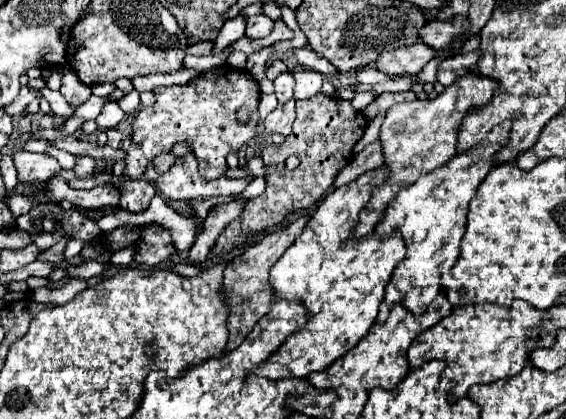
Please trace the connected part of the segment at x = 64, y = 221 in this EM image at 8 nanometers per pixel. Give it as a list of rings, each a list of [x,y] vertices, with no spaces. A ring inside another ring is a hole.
[[[56,202],[32,206],[28,214],[18,216],[16,224],[42,252],[54,246],[62,236],[72,236],[82,242],[92,242],[100,236],[100,228],[94,220],[76,210],[64,210]]]

